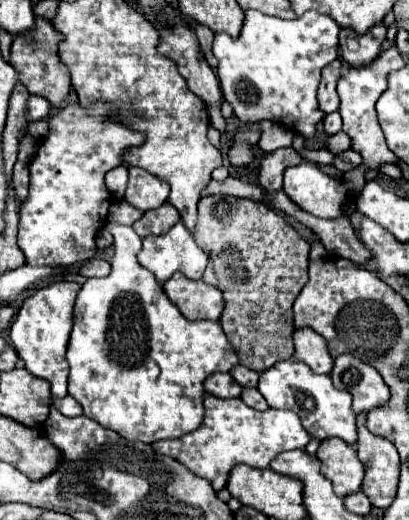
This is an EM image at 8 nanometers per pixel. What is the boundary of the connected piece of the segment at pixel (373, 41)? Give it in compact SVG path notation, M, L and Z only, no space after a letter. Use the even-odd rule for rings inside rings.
M378 24L372 26L370 32L364 36L354 34L354 30L340 30L340 52L342 60L350 68L370 66L382 52L382 42L386 38L386 26Z

